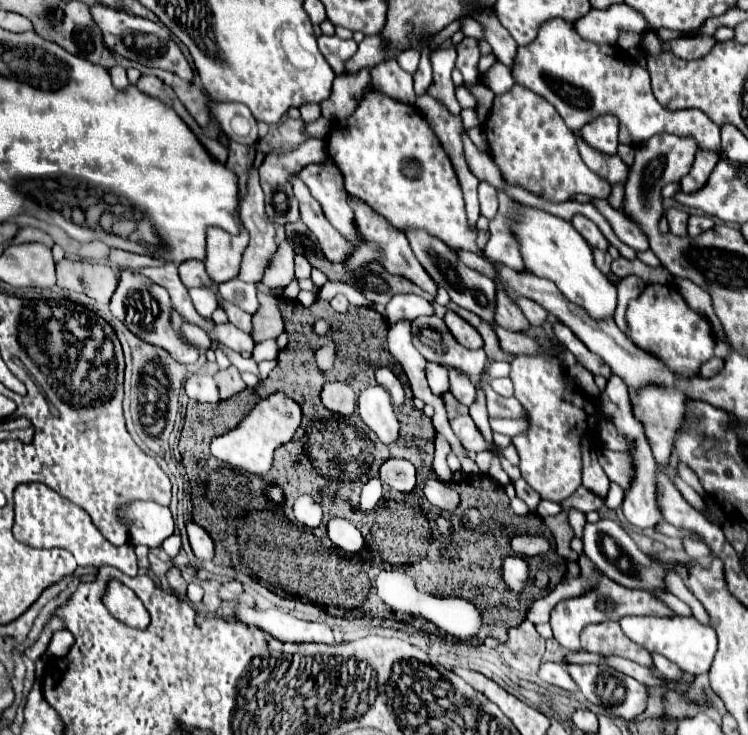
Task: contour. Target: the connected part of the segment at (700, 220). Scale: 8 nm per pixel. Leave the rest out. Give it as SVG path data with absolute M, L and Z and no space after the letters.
M690 215L688 219L688 235L690 237L698 237L700 233L708 231L714 227L714 219L706 217L706 215Z

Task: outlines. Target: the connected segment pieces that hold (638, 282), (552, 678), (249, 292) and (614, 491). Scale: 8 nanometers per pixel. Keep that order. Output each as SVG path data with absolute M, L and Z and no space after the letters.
M624 277L620 283L618 283L618 307L614 311L614 319L616 319L616 325L626 331L626 307L628 307L628 301L630 299L636 299L642 289L646 287L646 283L640 279L640 277Z
M542 663L540 669L538 669L538 677L542 681L548 681L552 685L558 685L558 687L562 687L566 691L576 691L578 689L576 683L572 681L572 677L568 675L566 667L560 665L560 663Z
M232 279L232 281L220 285L220 293L224 295L224 299L238 305L240 309L244 309L250 315L254 315L258 311L258 307L260 307L258 297L256 297L256 285L252 285L252 283Z
M612 483L612 489L610 489L610 493L608 493L608 499L606 499L606 507L608 509L612 509L612 511L618 511L620 509L620 505L622 505L622 499L624 499L624 489L620 487L620 485L616 485L616 483Z

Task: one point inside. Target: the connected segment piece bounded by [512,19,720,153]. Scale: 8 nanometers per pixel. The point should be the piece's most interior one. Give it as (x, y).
(583, 80)

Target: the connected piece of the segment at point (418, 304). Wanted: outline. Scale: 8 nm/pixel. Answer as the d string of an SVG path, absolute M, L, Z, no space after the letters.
M396 295L390 299L390 303L384 309L384 319L388 323L396 323L402 319L414 321L416 317L422 315L434 315L434 307L432 303L428 303L418 295Z

